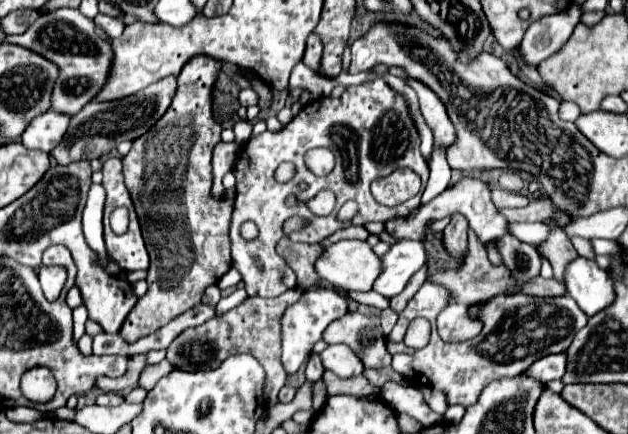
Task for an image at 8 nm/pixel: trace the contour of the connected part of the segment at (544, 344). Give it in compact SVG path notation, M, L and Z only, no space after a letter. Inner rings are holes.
M424 283L420 291L408 301L404 311L398 317L396 327L388 337L404 337L406 327L412 319L424 317L432 325L430 343L424 349L418 349L414 355L394 355L392 367L408 381L416 385L426 385L446 393L448 405L472 405L478 401L482 389L504 377L520 375L548 353L562 353L570 347L574 335L588 323L588 315L566 297L530 297L530 295L498 295L482 307L482 333L470 341L462 343L444 343L436 333L436 315L446 307L450 295L444 287Z

